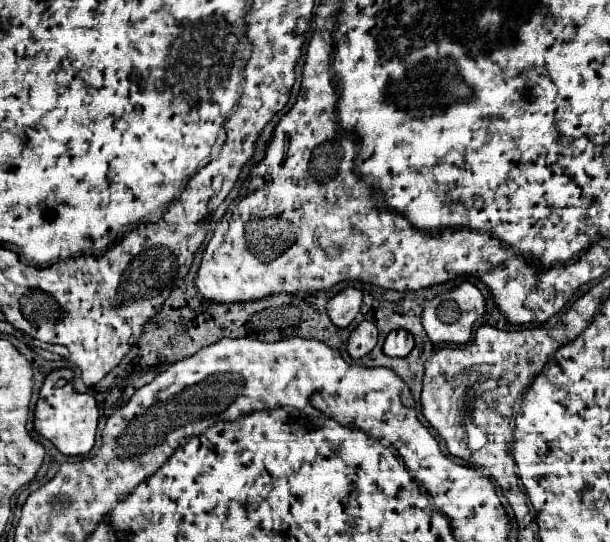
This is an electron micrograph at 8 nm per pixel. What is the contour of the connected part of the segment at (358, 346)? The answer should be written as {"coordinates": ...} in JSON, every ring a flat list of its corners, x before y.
{"coordinates":[[361,321,349,337,347,343,347,351,351,355,351,359,361,359,363,355,367,355,377,343,377,327,371,321]]}

